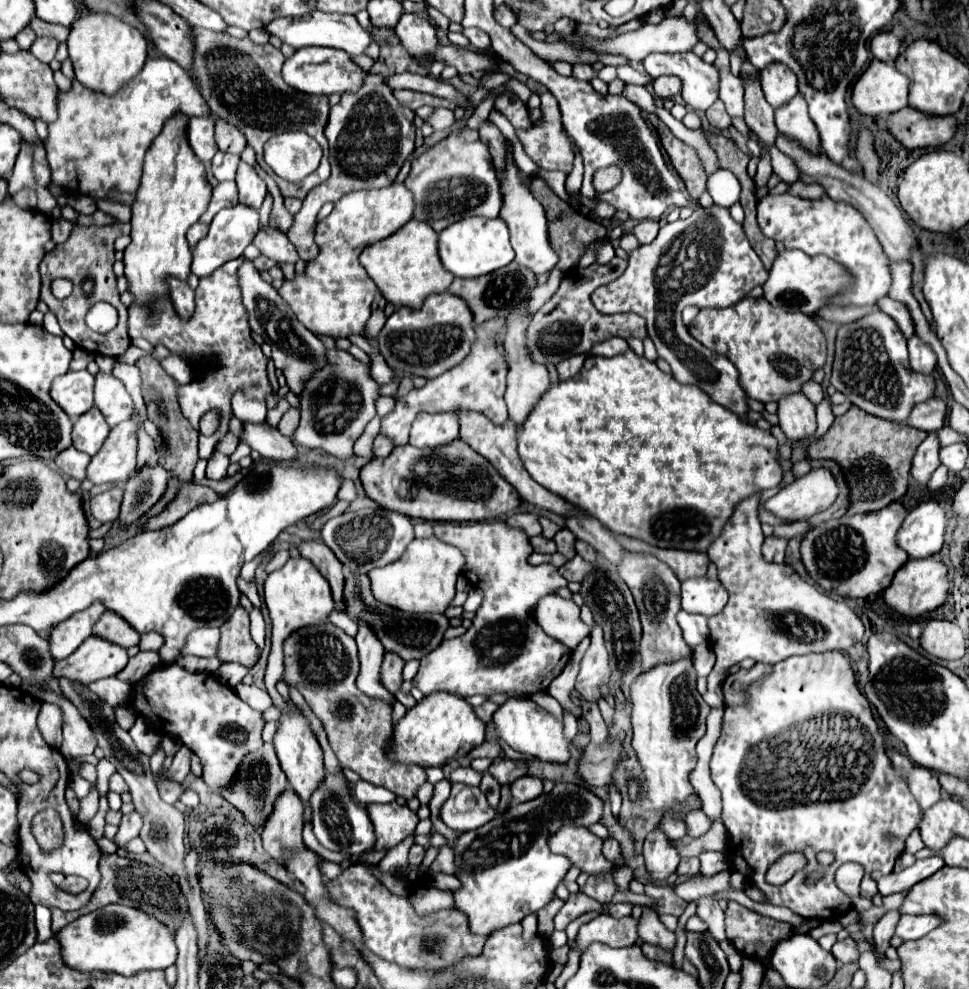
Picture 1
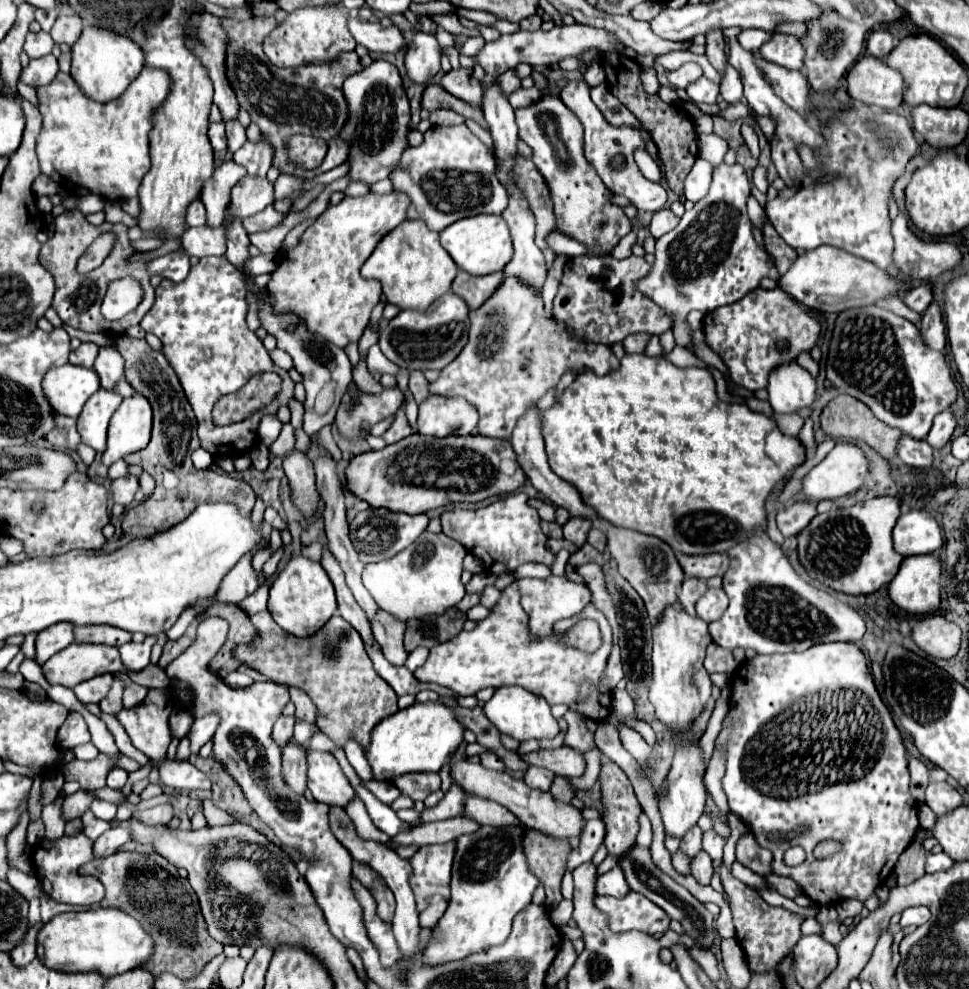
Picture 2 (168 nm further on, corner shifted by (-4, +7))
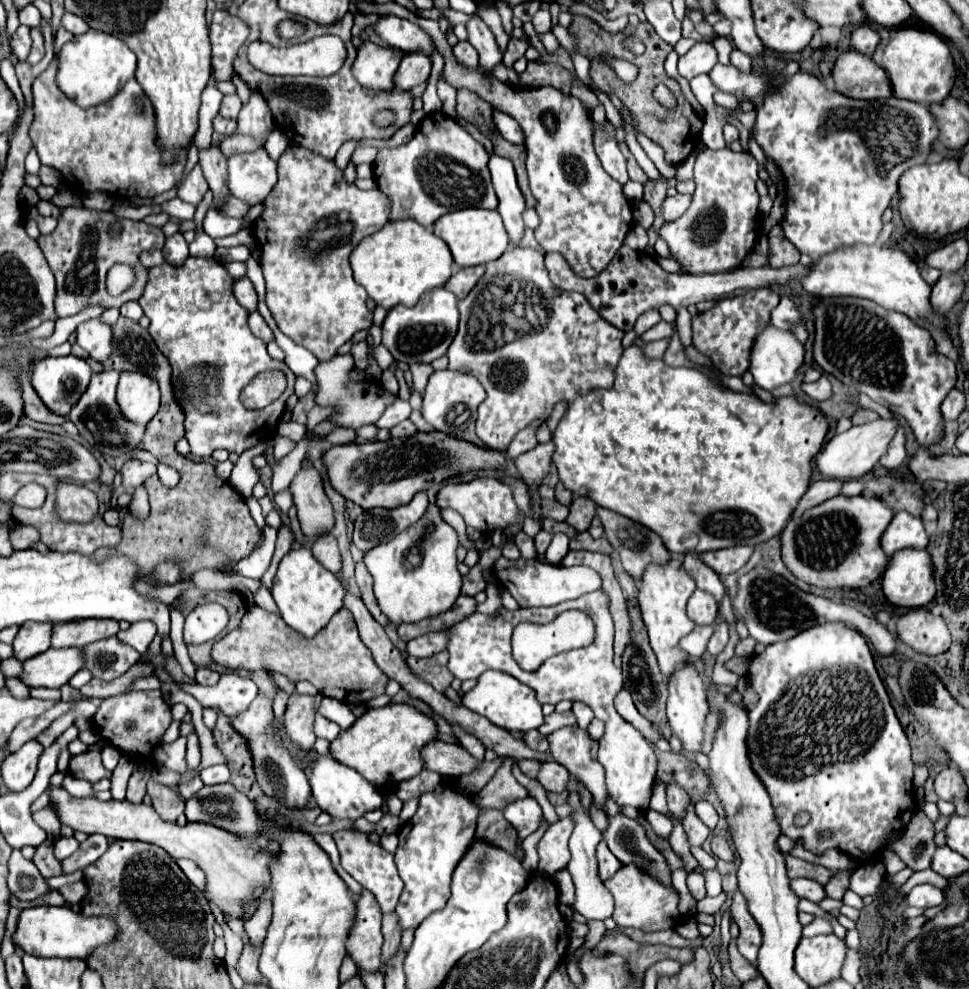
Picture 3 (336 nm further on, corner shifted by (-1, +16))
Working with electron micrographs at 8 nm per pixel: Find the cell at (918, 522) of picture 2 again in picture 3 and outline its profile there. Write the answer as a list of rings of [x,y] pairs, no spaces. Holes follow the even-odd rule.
[[[905,510],[895,514],[881,538],[881,546],[887,552],[887,556],[893,556],[897,550],[903,548],[925,548],[927,542],[929,536],[925,532],[923,520]]]

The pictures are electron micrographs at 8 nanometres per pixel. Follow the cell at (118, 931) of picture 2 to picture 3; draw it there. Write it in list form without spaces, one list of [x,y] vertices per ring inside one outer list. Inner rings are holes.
[[[37,906],[21,912],[13,942],[19,944],[27,954],[39,958],[89,960],[99,946],[113,942],[117,932],[119,928],[113,916],[85,916],[81,912],[73,912],[69,906]]]

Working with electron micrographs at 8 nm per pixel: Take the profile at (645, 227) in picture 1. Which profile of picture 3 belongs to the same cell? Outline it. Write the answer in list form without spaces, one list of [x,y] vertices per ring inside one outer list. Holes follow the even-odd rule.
[[[677,194],[673,198],[665,198],[663,204],[661,204],[663,220],[665,222],[677,220],[689,208],[689,202],[691,202],[691,196],[687,196],[687,194]]]

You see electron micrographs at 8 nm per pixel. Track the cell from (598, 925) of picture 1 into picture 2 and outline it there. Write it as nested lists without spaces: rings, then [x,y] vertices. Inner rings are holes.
[[[628,891],[628,897],[596,897],[596,907],[604,913],[608,913],[610,917],[610,929],[616,931],[616,933],[624,933],[624,931],[644,931],[648,935],[654,935],[654,933],[664,933],[670,925],[670,917],[658,907],[654,905],[652,901],[648,901],[644,895],[636,893],[636,891]]]

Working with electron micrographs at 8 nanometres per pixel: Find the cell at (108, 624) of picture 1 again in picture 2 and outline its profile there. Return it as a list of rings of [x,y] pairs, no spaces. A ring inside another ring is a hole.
[[[86,625],[76,627],[76,643],[96,643],[96,645],[124,645],[132,641],[128,631],[110,627],[110,625]]]

